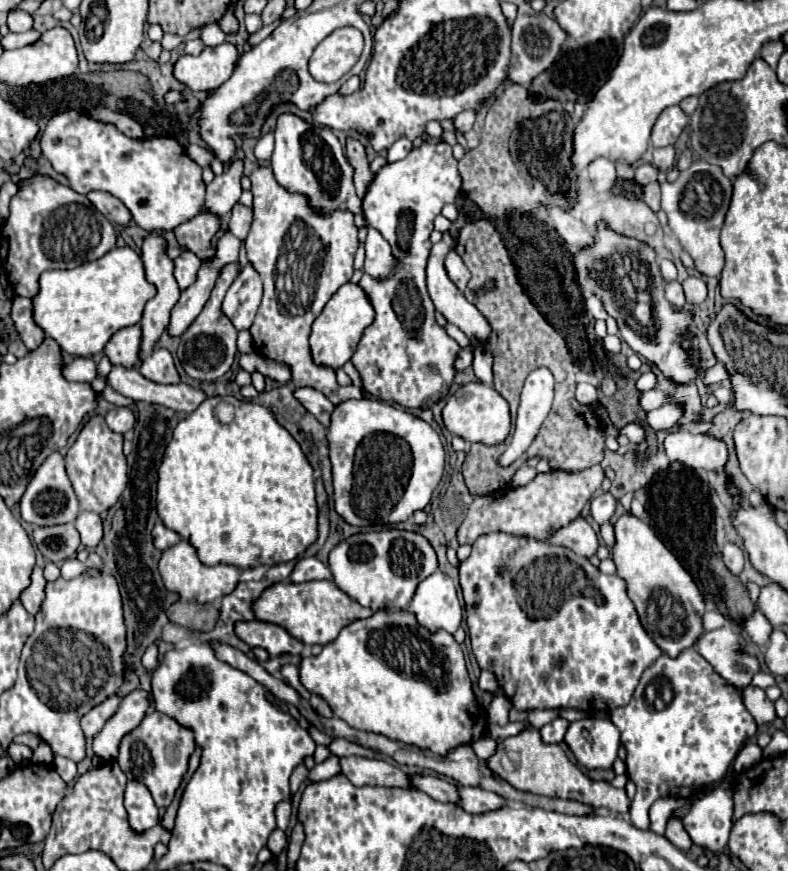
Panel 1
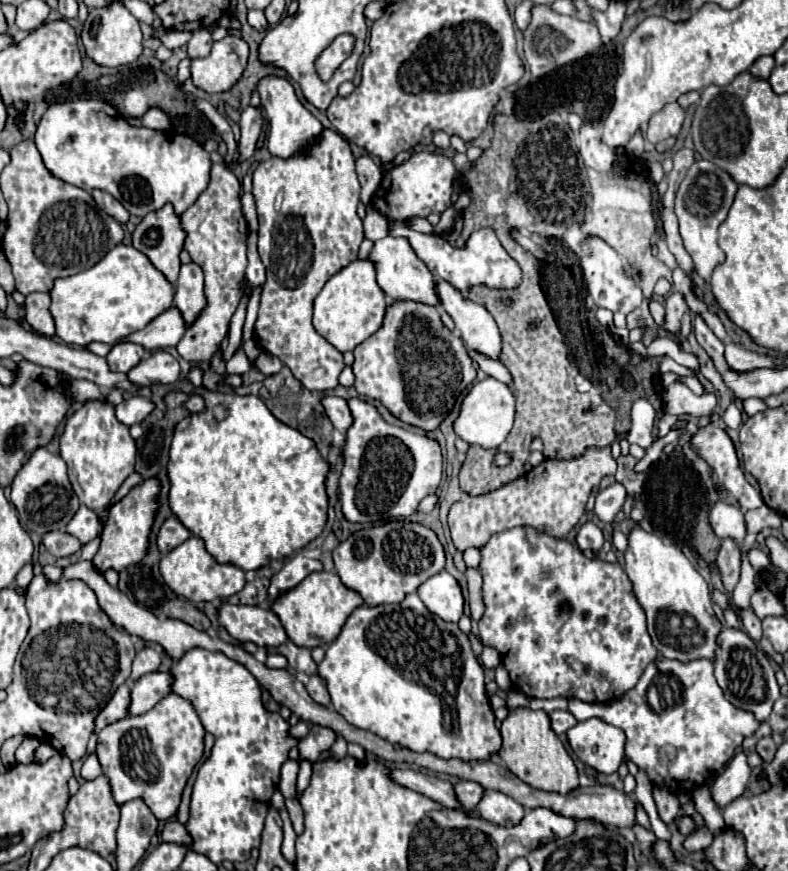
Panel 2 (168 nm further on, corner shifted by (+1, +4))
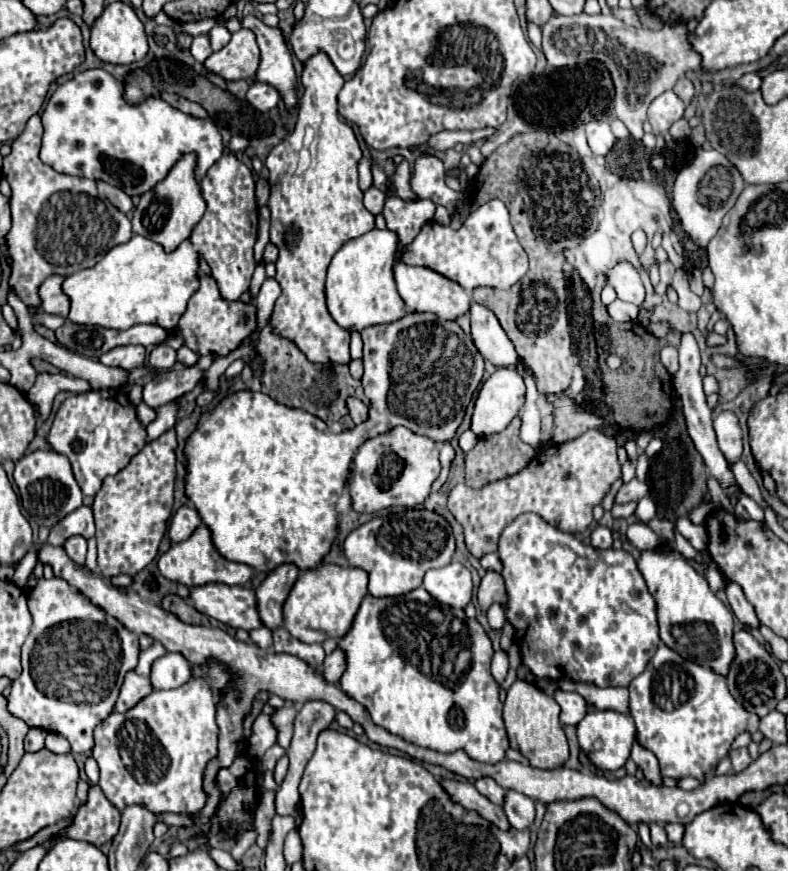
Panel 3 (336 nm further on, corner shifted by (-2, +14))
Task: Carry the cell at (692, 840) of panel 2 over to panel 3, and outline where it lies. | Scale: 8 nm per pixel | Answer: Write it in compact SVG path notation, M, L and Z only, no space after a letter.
M678 822L668 824L668 826L666 826L666 832L668 832L668 840L674 842L674 844L680 844L682 838L684 838L684 834L682 834L682 832L684 832L684 826L678 824Z

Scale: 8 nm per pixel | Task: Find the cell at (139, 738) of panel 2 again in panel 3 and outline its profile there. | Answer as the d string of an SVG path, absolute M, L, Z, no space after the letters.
M192 678L174 690L154 690L142 698L134 708L124 714L112 712L94 730L94 752L100 766L100 788L104 796L118 808L124 810L130 804L144 804L152 812L174 812L174 814L196 814L204 802L206 794L202 790L204 766L216 756L218 726L216 726L216 698L202 678Z

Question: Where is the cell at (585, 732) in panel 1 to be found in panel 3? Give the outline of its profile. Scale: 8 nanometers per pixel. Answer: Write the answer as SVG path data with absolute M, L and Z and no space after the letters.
M594 710L588 712L576 726L578 732L578 742L582 752L586 752L586 756L602 770L618 770L624 766L624 762L630 756L630 748L634 742L630 742L630 738L634 738L636 728L634 722L630 722L632 718L628 718L626 714L620 714L616 710Z

